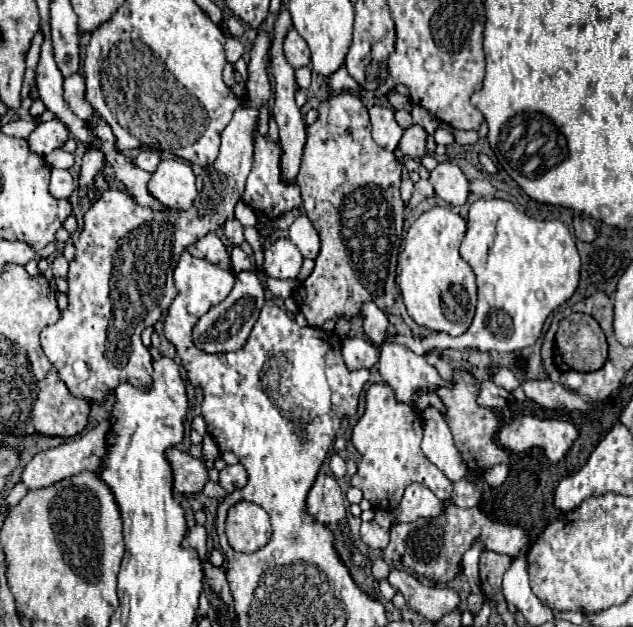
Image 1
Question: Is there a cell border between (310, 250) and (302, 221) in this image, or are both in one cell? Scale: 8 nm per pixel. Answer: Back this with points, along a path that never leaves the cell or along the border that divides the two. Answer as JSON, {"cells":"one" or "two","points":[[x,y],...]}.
{"cells":"one","points":[[304,236]]}

